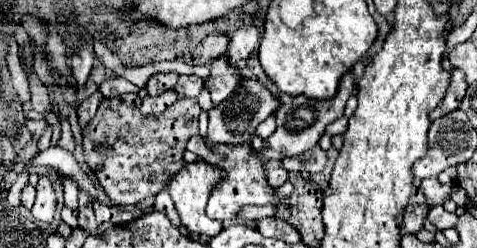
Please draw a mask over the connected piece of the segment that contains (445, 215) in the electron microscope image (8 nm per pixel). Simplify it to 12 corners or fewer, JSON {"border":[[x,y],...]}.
{"border":[[434,206],[428,220],[438,228],[454,228],[458,222],[456,212],[446,212]]}

